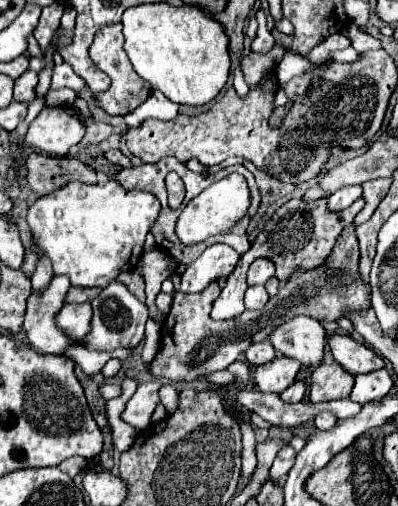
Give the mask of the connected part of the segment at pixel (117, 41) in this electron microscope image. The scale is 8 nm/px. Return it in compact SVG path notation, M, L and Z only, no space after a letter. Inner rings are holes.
M112 24L112 26L102 28L102 30L96 34L96 38L94 38L92 46L90 46L90 58L92 58L92 60L96 62L96 66L98 66L102 72L106 72L106 74L110 76L110 80L112 80L110 90L106 90L106 92L102 92L102 94L96 94L96 100L98 100L98 104L100 104L108 114L120 114L120 116L124 116L124 114L136 110L136 108L150 96L150 92L152 92L152 86L150 86L146 80L138 78L138 74L134 72L132 62L128 60L128 54L124 52L122 42L124 42L124 38L122 38L122 24Z

